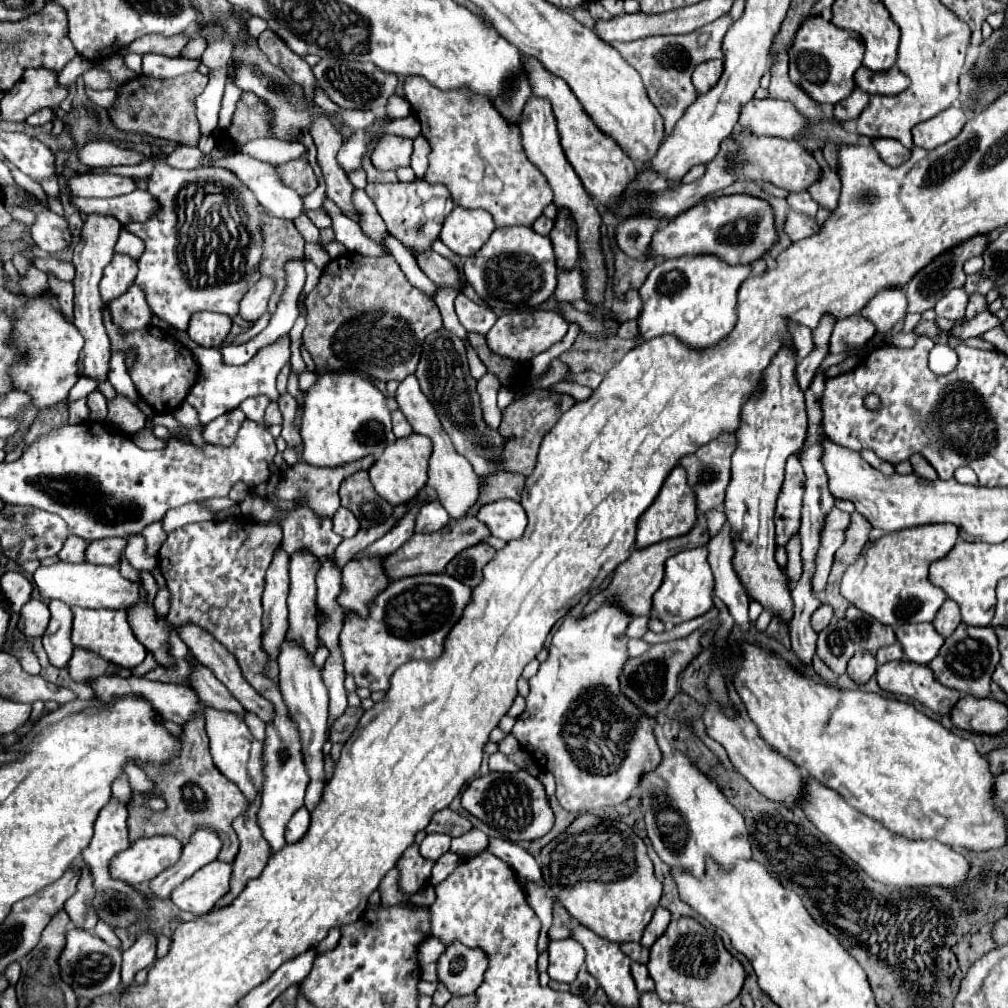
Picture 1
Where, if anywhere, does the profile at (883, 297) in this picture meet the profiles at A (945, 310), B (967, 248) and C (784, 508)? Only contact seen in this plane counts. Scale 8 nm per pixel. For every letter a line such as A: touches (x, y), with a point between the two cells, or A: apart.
A: apart
B: touches (906, 299)
C: apart

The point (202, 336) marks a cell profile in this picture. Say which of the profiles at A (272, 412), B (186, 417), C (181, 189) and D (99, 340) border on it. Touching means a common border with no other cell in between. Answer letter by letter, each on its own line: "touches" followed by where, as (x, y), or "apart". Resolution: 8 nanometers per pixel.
A: apart
B: apart
C: touches (191, 316)
D: apart

